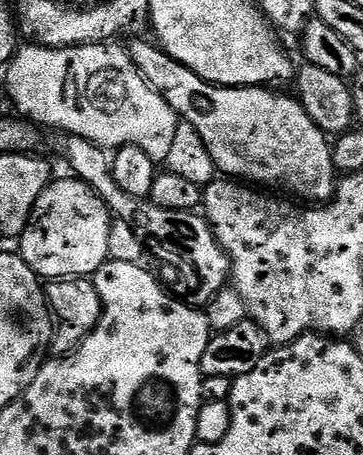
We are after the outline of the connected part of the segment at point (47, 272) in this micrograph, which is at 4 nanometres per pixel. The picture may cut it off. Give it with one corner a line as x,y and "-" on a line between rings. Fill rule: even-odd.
67,176
68,178
57,177
55,180
48,183
48,187
38,196
38,200
32,206
32,214
28,217
28,226
24,233
18,239
18,253
21,258
26,260
26,264
31,270
38,275
42,280
59,280
61,278
86,278
95,275
96,269
103,262
109,261
108,245
110,244
110,232
112,231
113,215
110,213
107,204
95,194
92,188
80,181
75,176

